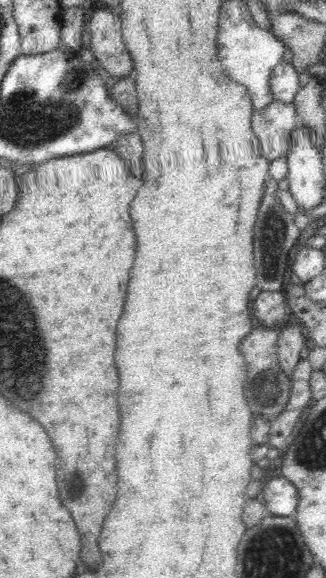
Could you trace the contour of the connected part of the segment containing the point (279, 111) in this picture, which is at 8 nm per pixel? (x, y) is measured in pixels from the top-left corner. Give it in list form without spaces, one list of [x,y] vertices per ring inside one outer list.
[[[275,101],[269,107],[253,112],[253,134],[258,138],[266,160],[271,163],[289,153],[291,135],[299,124],[294,103]]]

